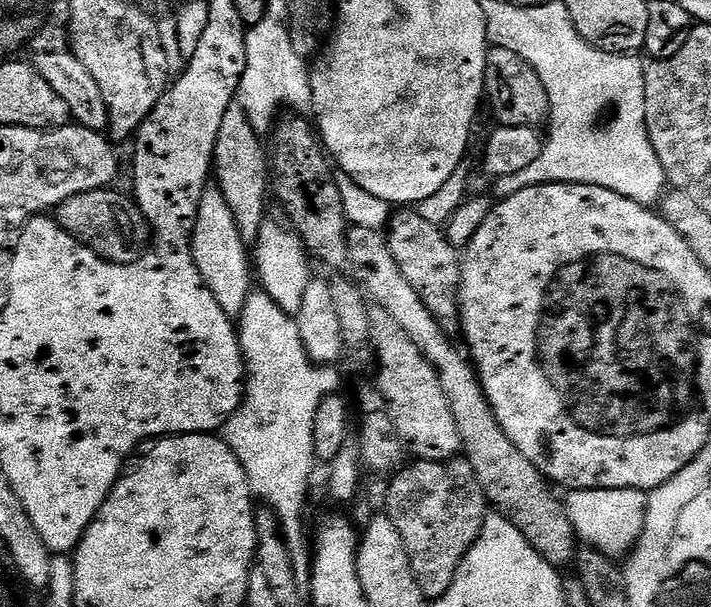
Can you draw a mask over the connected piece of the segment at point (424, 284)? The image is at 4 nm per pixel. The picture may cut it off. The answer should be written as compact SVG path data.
M400 210L396 217L393 215L392 229L387 229L388 245L390 254L394 254L394 262L398 262L398 270L414 290L420 292L422 302L426 302L426 308L434 314L434 318L440 320L442 330L449 334L456 334L461 331L460 327L460 266L462 263L461 253L456 253L456 248L444 237L445 229L441 226L426 222L422 214L417 210Z

